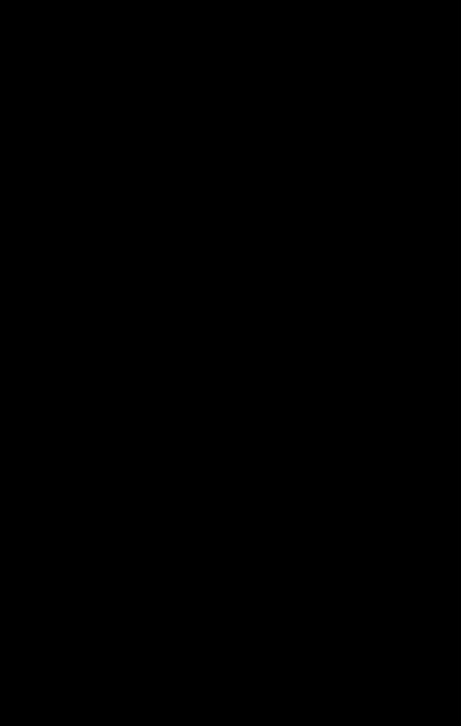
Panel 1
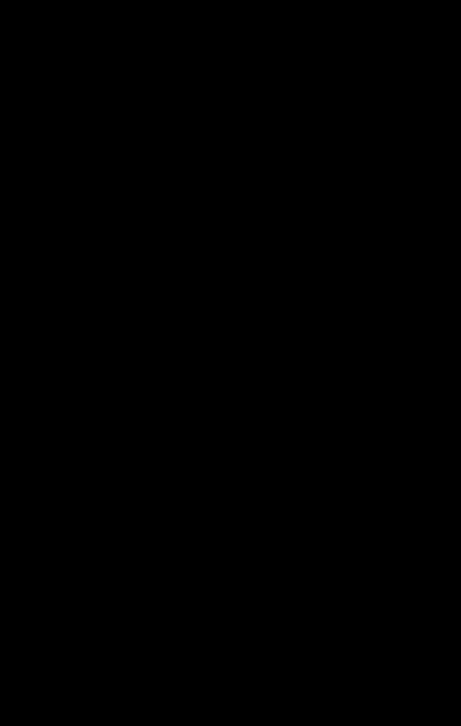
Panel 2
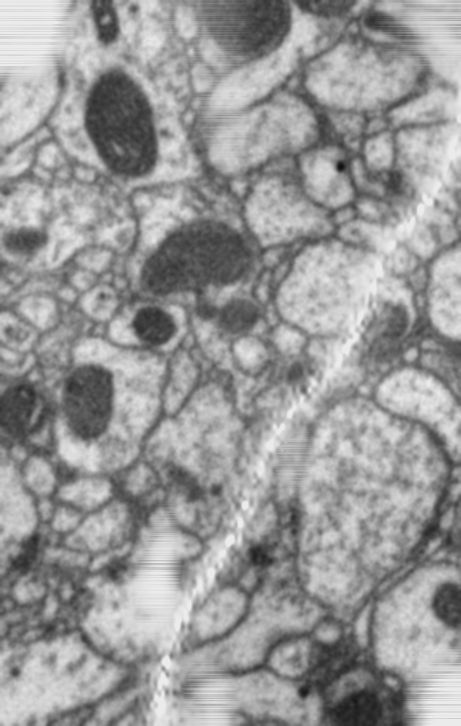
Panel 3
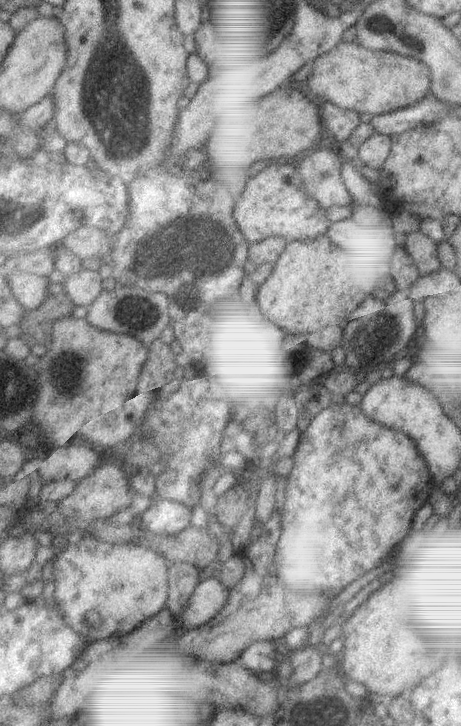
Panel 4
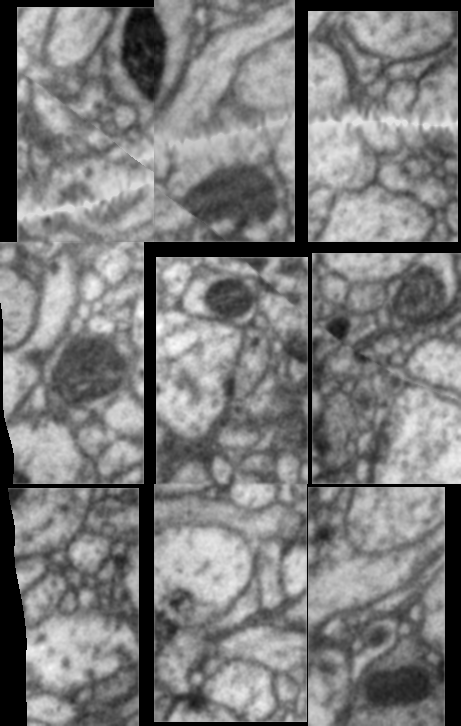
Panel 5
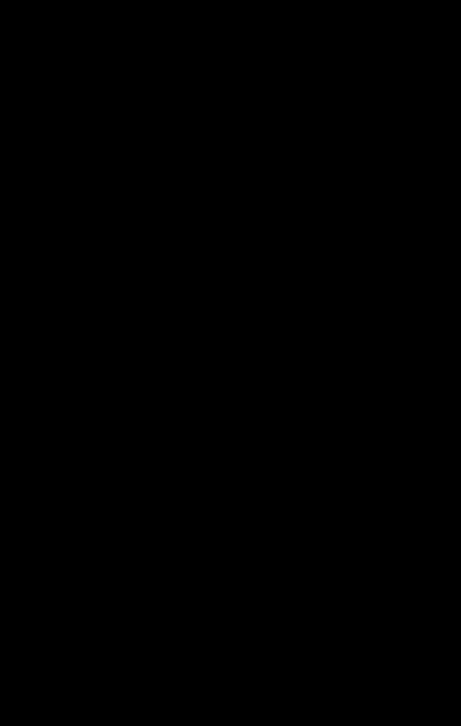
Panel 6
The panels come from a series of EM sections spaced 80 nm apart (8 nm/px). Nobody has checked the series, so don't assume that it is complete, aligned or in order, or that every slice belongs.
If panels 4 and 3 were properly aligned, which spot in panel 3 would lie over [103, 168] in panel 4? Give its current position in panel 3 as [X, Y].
[114, 184]

